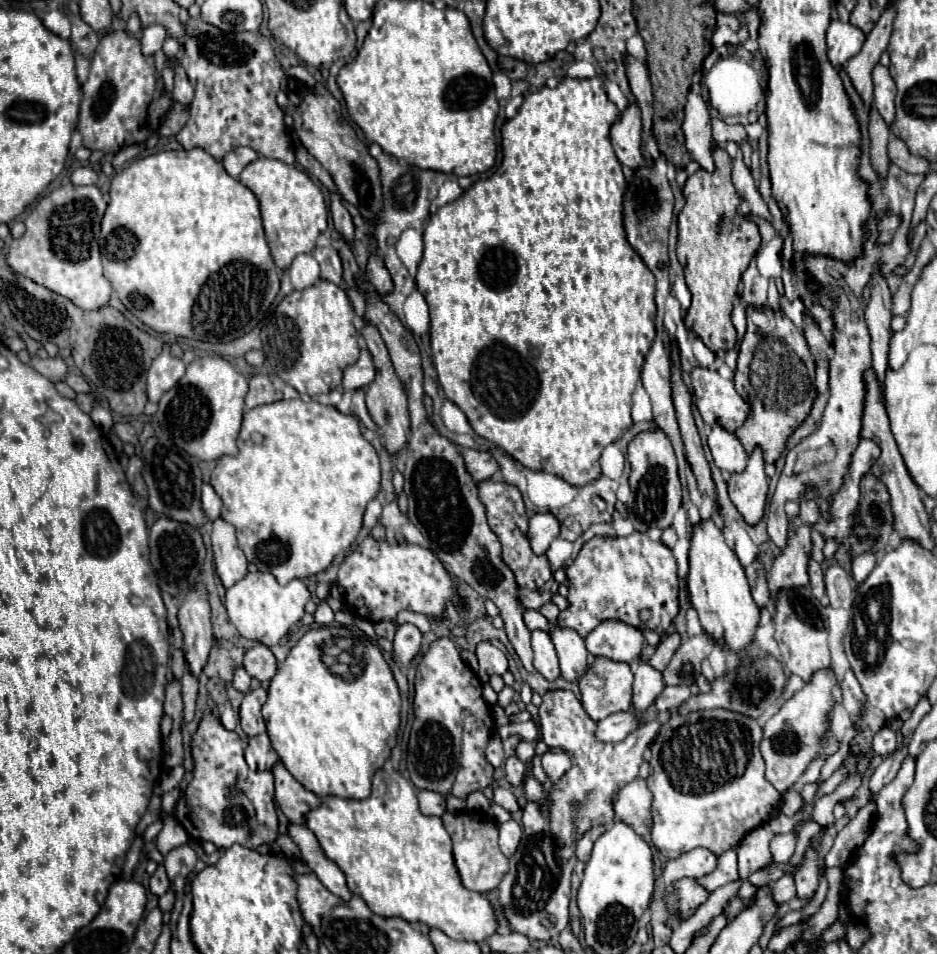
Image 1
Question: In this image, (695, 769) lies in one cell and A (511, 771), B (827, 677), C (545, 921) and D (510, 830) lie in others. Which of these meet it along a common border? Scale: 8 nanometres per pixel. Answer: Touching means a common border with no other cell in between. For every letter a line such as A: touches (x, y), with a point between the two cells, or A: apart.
A: apart
B: touches (760, 751)
C: touches (656, 735)
D: apart

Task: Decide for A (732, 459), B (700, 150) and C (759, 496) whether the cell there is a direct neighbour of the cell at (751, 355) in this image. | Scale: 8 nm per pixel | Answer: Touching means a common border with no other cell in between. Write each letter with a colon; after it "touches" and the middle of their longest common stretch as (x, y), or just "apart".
A: touches (740, 443)
B: apart
C: touches (761, 450)

